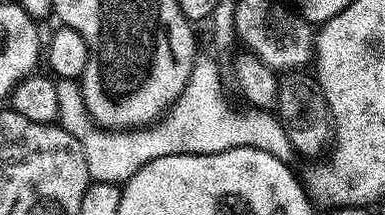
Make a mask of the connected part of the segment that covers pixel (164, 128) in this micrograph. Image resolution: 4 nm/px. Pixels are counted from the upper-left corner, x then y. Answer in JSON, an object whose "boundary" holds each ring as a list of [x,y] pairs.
{"boundary":[[[198,59],[193,65],[187,86],[183,86],[183,94],[156,124],[116,134],[106,134],[90,119],[77,80],[61,80],[57,84],[59,123],[67,130],[67,134],[71,134],[71,138],[75,138],[75,142],[79,142],[79,146],[83,146],[83,158],[87,158],[90,181],[121,186],[143,166],[147,166],[147,162],[155,162],[155,158],[179,154],[202,156],[232,148],[267,150],[267,154],[275,154],[275,158],[292,165],[298,155],[280,119],[269,110],[254,111],[254,116],[233,112],[232,106],[225,101],[225,88],[221,85],[221,72],[216,64],[218,61],[213,60]]]}

